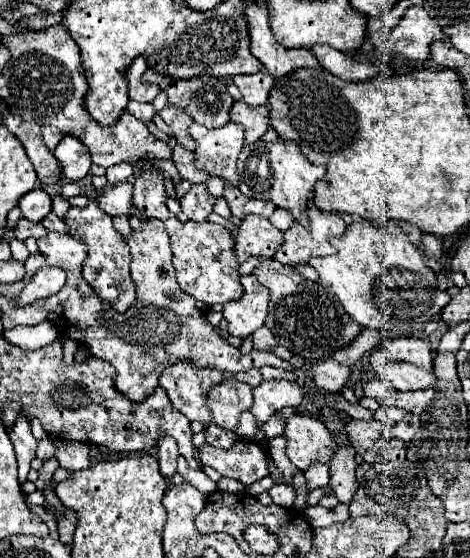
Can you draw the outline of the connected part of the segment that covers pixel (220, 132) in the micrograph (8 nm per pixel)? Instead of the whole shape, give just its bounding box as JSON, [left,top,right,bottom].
[190,122,244,186]

